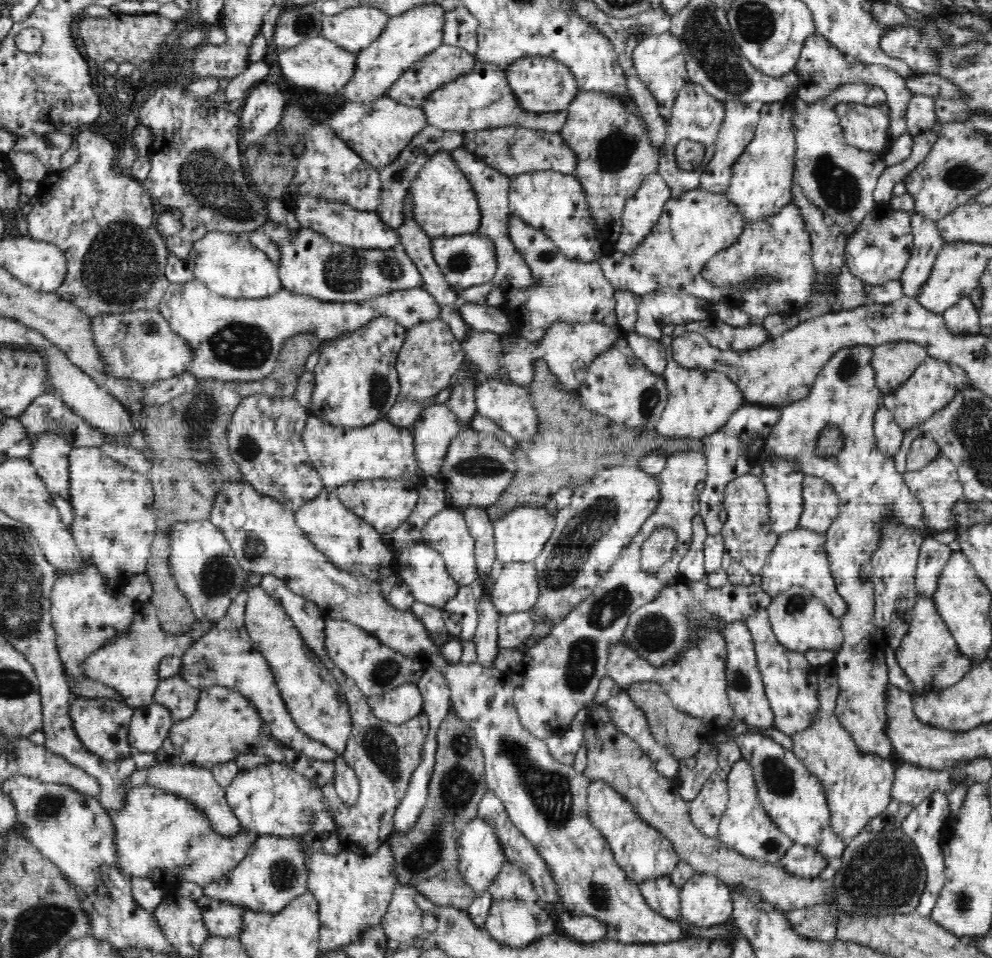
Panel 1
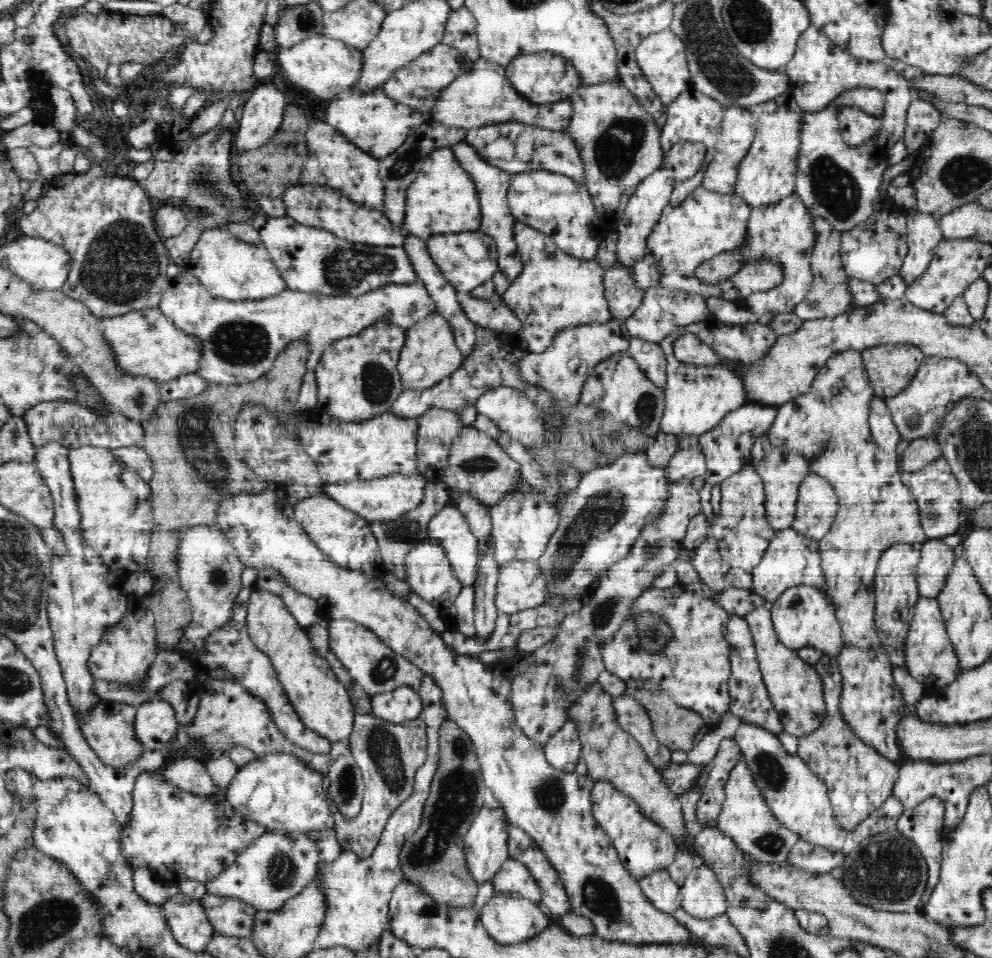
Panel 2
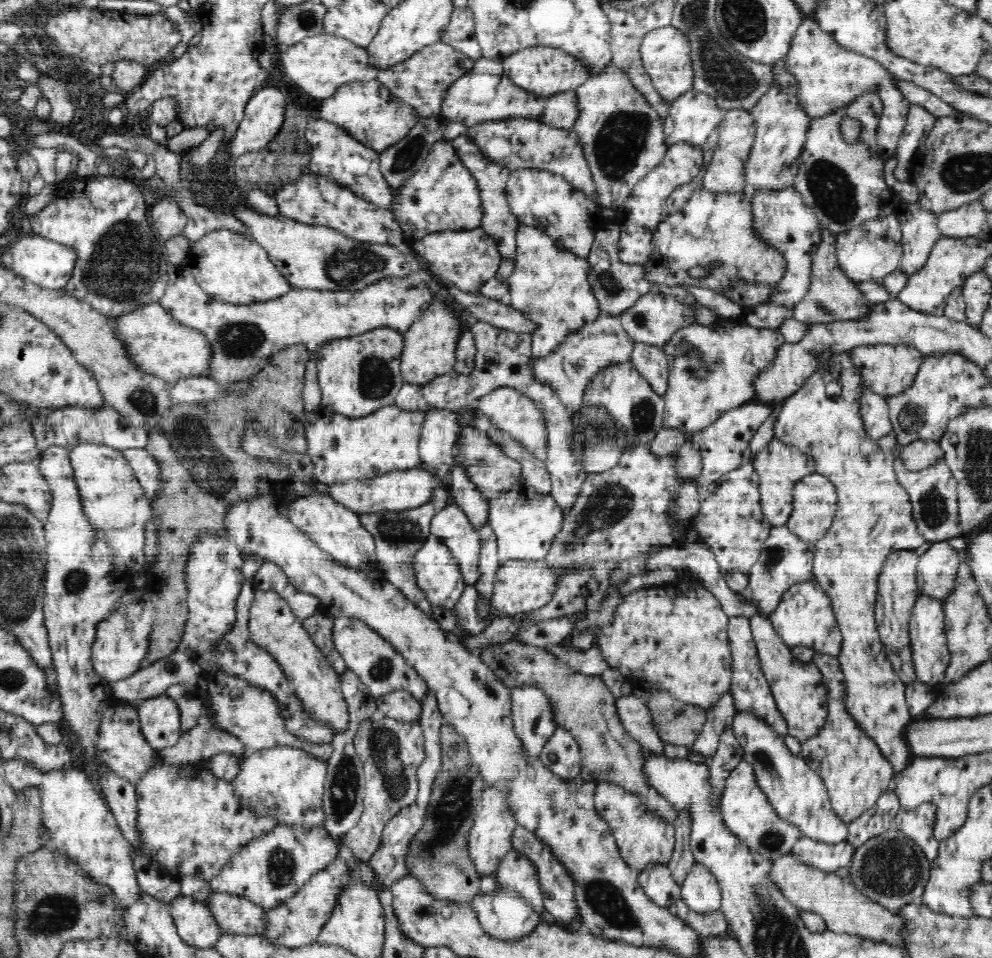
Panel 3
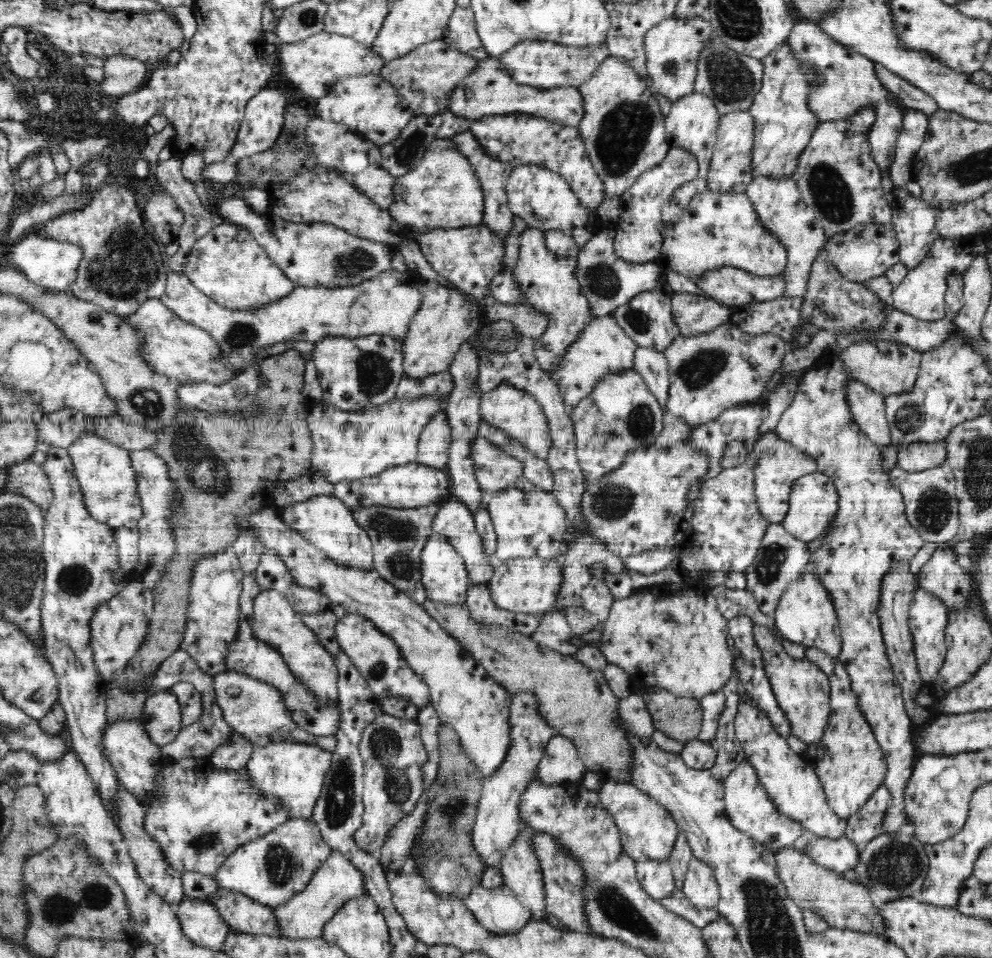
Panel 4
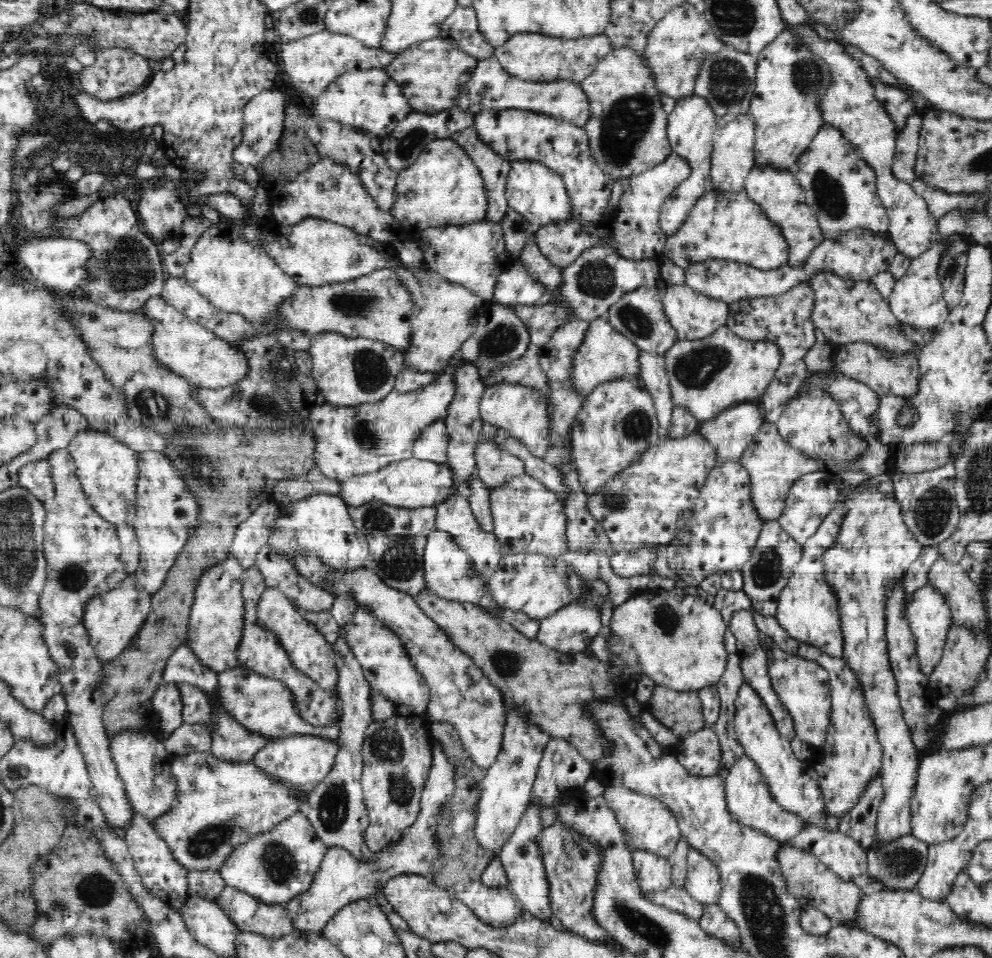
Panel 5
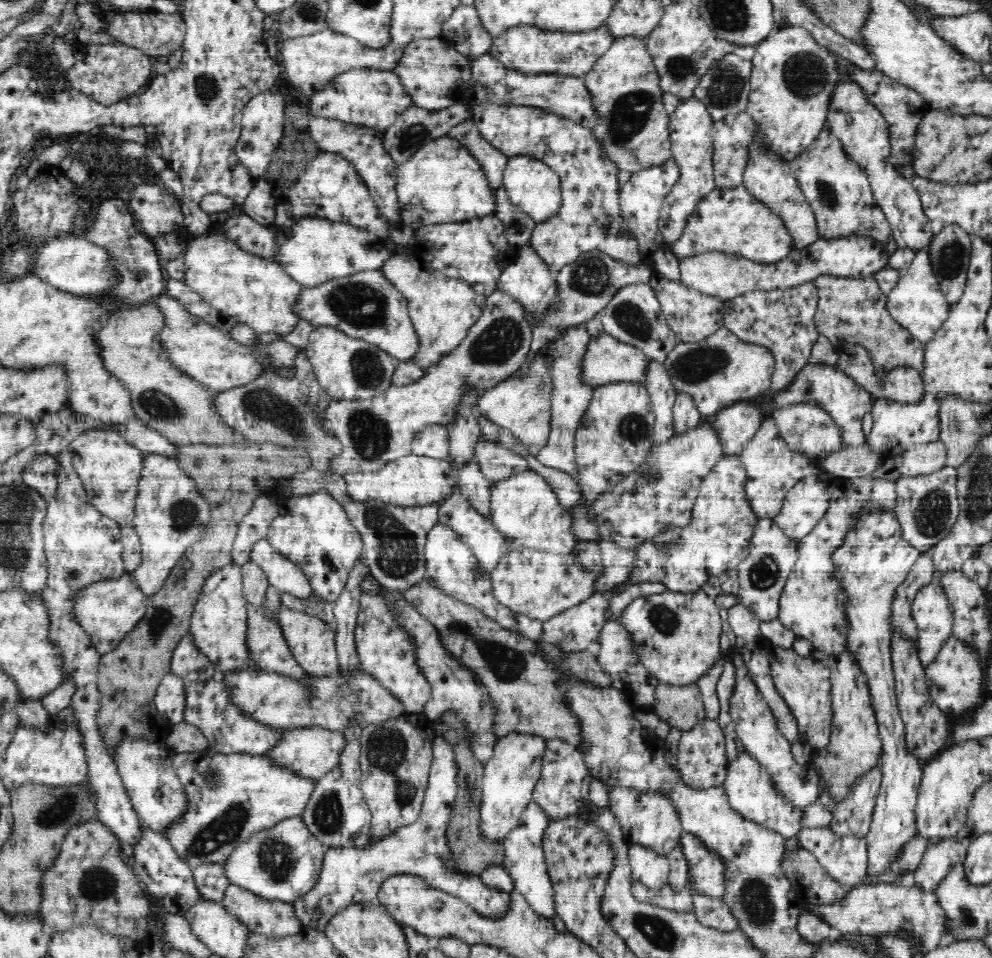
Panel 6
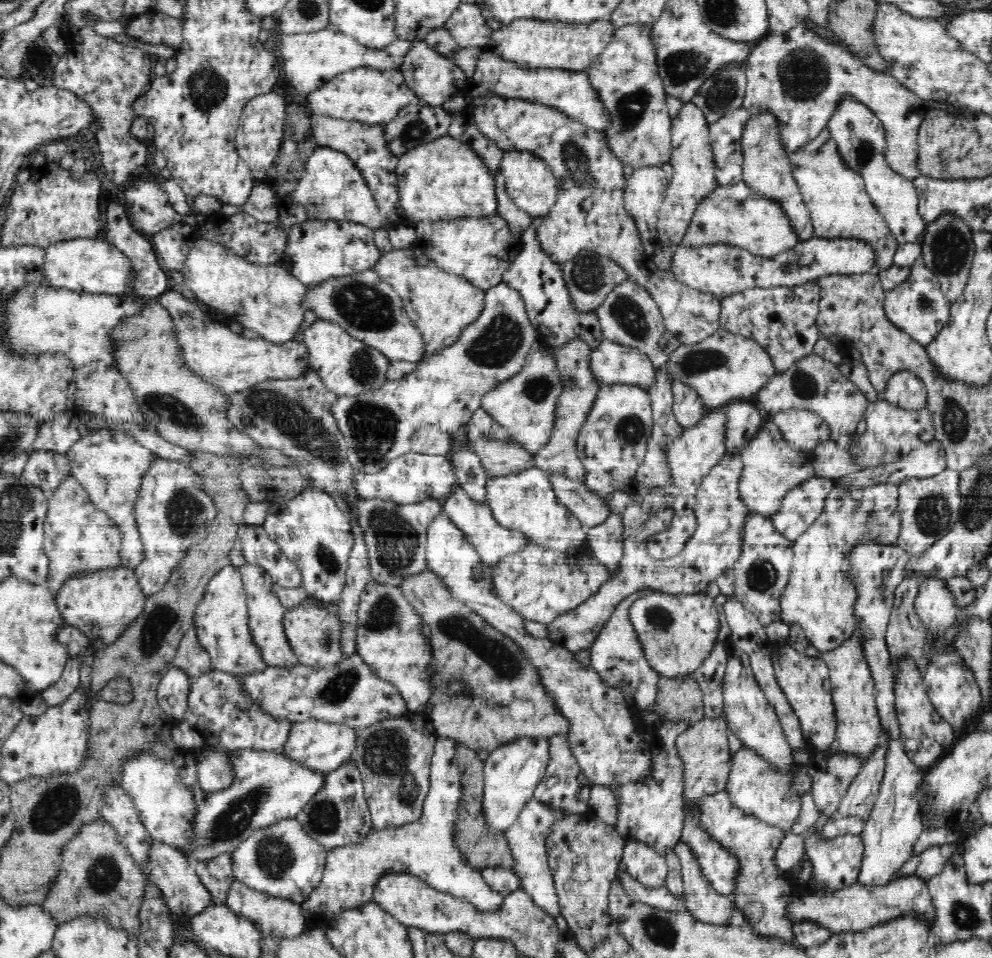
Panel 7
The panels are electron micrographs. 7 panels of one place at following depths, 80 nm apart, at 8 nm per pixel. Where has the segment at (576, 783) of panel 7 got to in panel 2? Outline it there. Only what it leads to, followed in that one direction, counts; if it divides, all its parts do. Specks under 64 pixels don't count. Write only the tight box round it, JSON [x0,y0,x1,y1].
[543,720,582,773]

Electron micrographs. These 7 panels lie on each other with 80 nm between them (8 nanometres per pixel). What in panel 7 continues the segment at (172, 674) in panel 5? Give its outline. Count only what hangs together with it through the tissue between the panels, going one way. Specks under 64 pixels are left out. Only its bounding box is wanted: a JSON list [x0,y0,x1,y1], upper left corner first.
[173,624,211,680]

